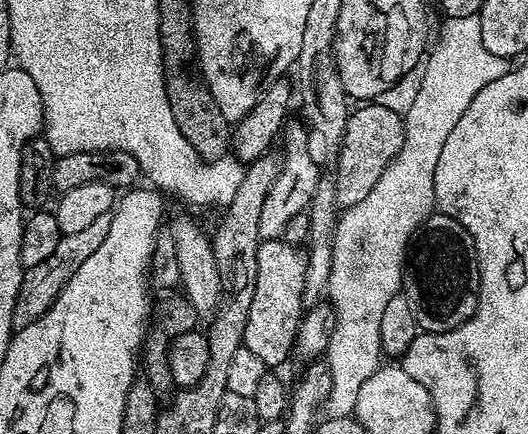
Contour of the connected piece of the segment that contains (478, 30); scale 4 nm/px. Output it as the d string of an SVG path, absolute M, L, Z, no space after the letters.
M479 16L470 18L447 18L436 40L436 49L426 56L426 74L422 77L422 90L418 90L418 98L410 105L410 110L403 113L404 141L398 154L382 170L382 178L362 202L343 209L336 221L336 235L332 238L332 266L326 289L327 299L334 313L334 323L328 333L328 351L326 363L330 370L332 385L328 401L323 411L328 416L342 418L355 413L358 402L358 390L362 390L362 382L370 378L370 374L382 367L380 350L380 331L382 330L382 313L390 302L390 298L401 295L406 267L406 253L410 241L416 235L417 228L433 215L436 208L434 194L434 166L438 166L438 154L442 154L442 142L450 138L450 130L466 114L466 106L474 102L474 94L482 90L482 86L490 86L494 78L502 78L510 70L505 57L490 54L482 44L482 26Z

